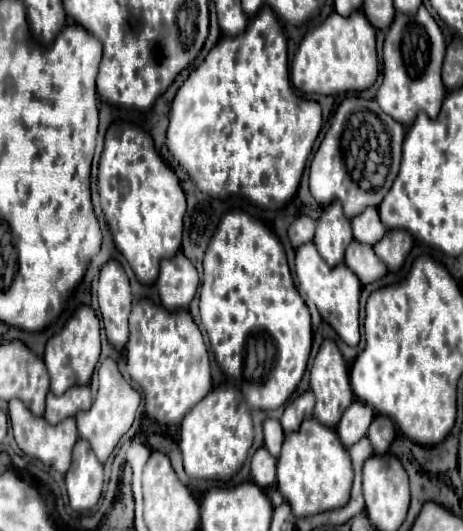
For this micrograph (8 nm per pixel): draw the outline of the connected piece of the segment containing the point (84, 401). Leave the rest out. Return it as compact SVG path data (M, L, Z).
M72 386L62 396L54 396L52 392L46 396L46 412L44 418L50 424L58 424L60 420L74 416L80 410L88 410L92 404L90 386Z

